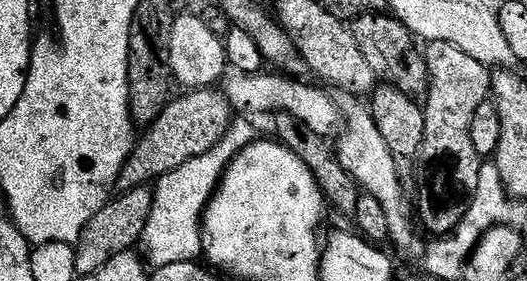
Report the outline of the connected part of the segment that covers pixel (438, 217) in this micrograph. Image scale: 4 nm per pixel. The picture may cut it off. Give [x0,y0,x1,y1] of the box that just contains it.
[417,41,492,235]

